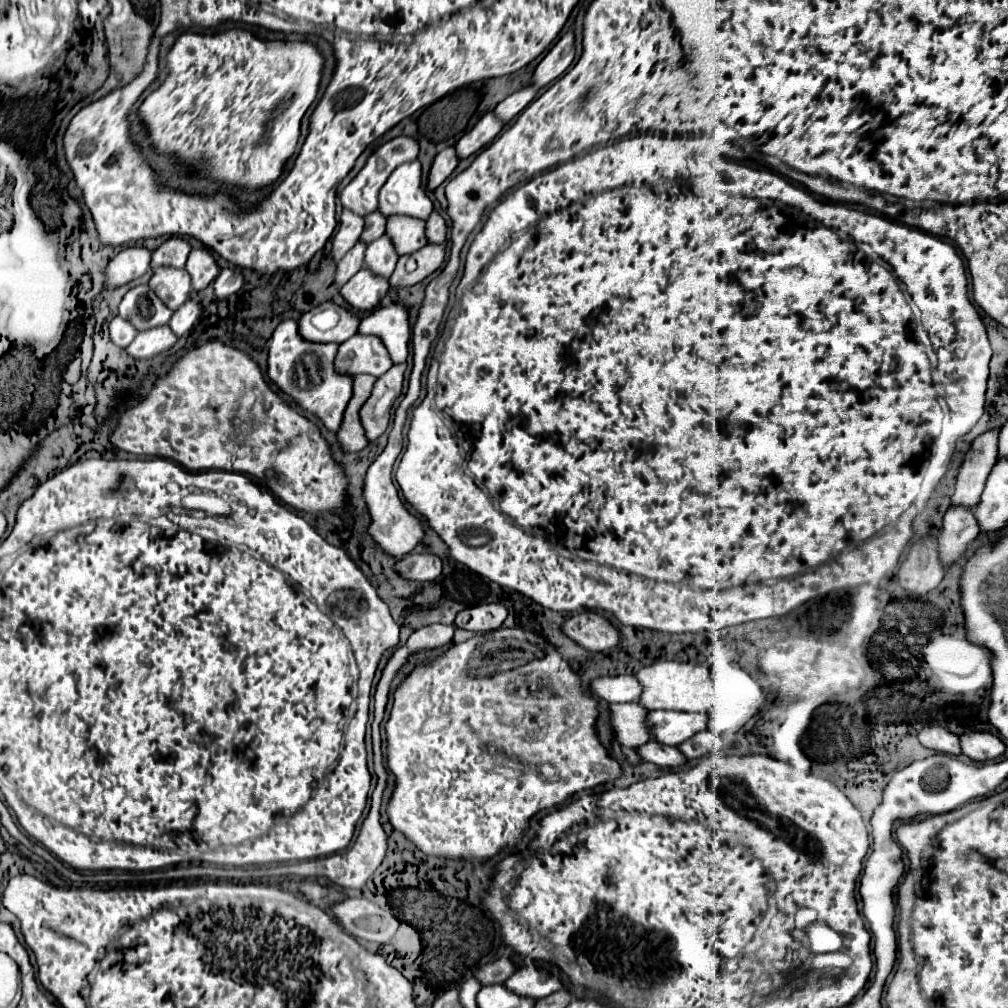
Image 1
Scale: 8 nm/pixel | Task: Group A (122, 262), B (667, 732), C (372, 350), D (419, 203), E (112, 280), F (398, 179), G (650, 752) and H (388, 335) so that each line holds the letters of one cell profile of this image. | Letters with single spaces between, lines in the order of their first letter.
A E
B
C
D F
G
H

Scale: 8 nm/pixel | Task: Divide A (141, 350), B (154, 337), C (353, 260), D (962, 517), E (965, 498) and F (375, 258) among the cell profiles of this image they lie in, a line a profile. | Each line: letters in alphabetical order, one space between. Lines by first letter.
A B
C
D
E
F

